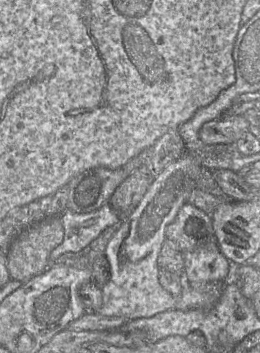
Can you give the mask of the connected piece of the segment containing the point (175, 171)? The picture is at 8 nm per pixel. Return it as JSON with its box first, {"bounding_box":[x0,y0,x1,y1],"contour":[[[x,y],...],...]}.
{"bounding_box":[96,153,225,320],"contour":[[[185,153],[154,179],[139,205],[120,222],[106,247],[110,278],[102,288],[103,304],[96,313],[136,320],[151,318],[168,310],[209,311],[217,304],[225,286],[222,281],[190,285],[185,279],[182,292],[177,297],[167,292],[159,281],[158,257],[166,240],[166,228],[174,221],[181,207],[188,203],[201,168],[200,154]]]}

